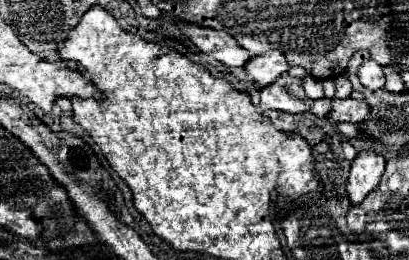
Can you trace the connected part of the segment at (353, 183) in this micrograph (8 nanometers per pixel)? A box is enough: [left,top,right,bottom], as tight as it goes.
[346,150,386,206]

